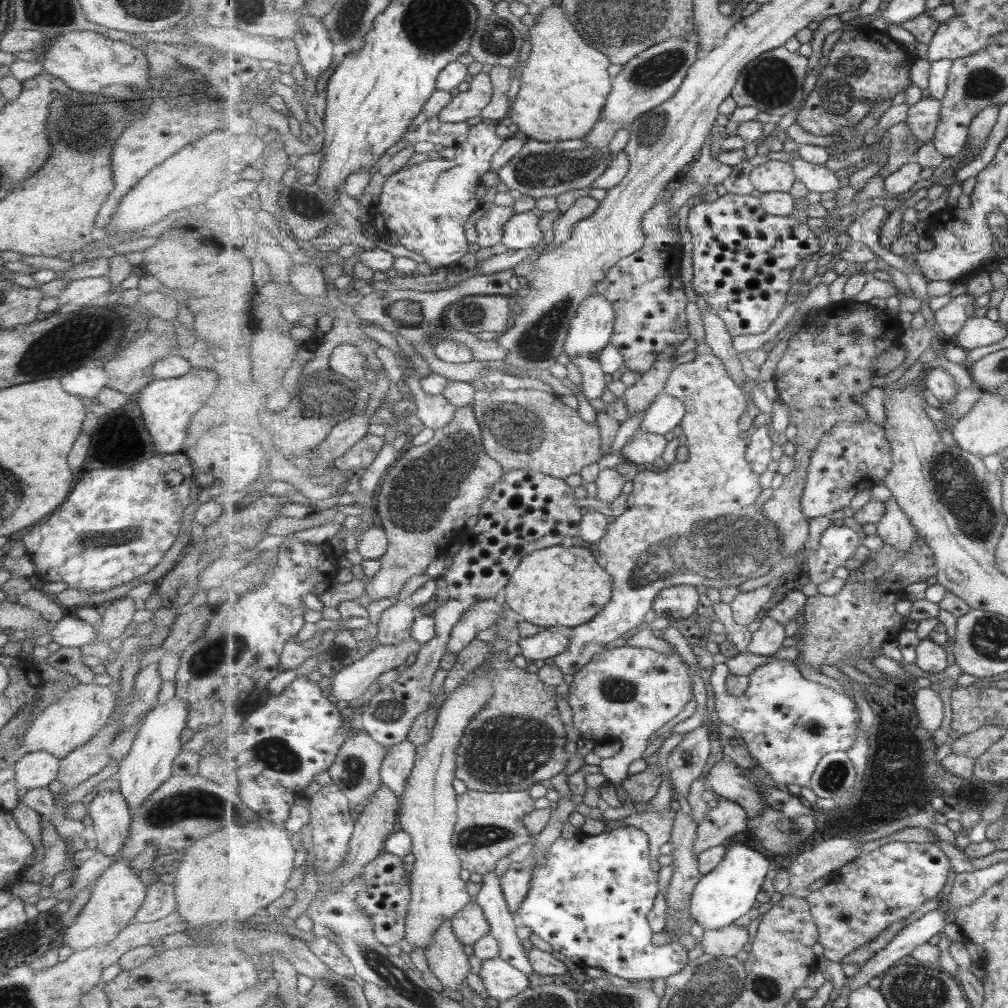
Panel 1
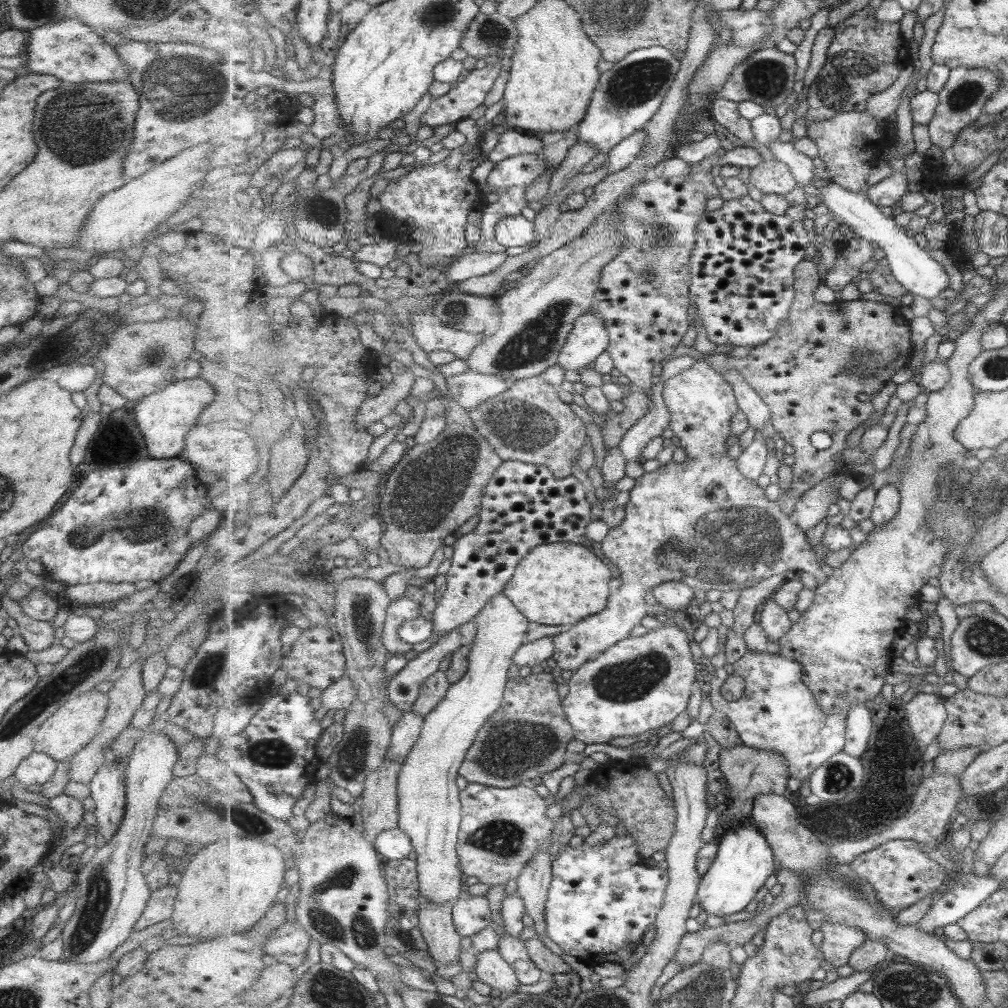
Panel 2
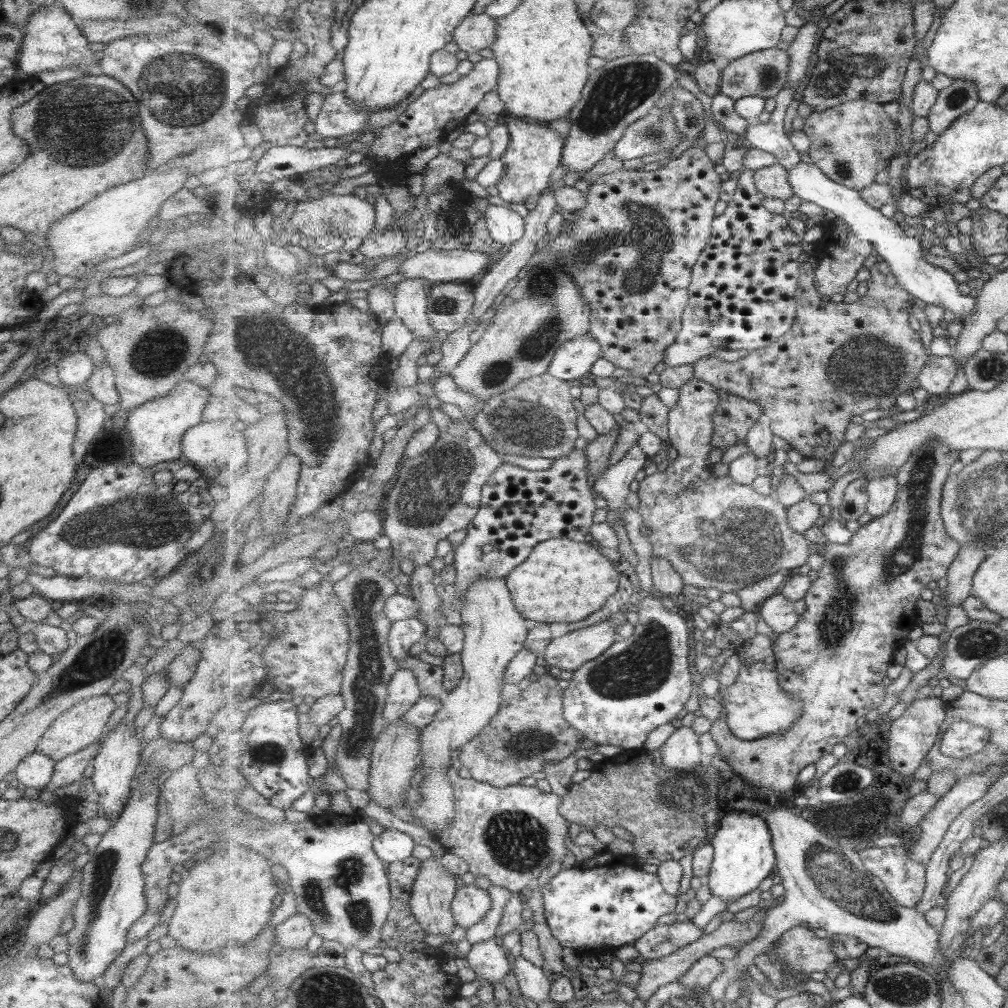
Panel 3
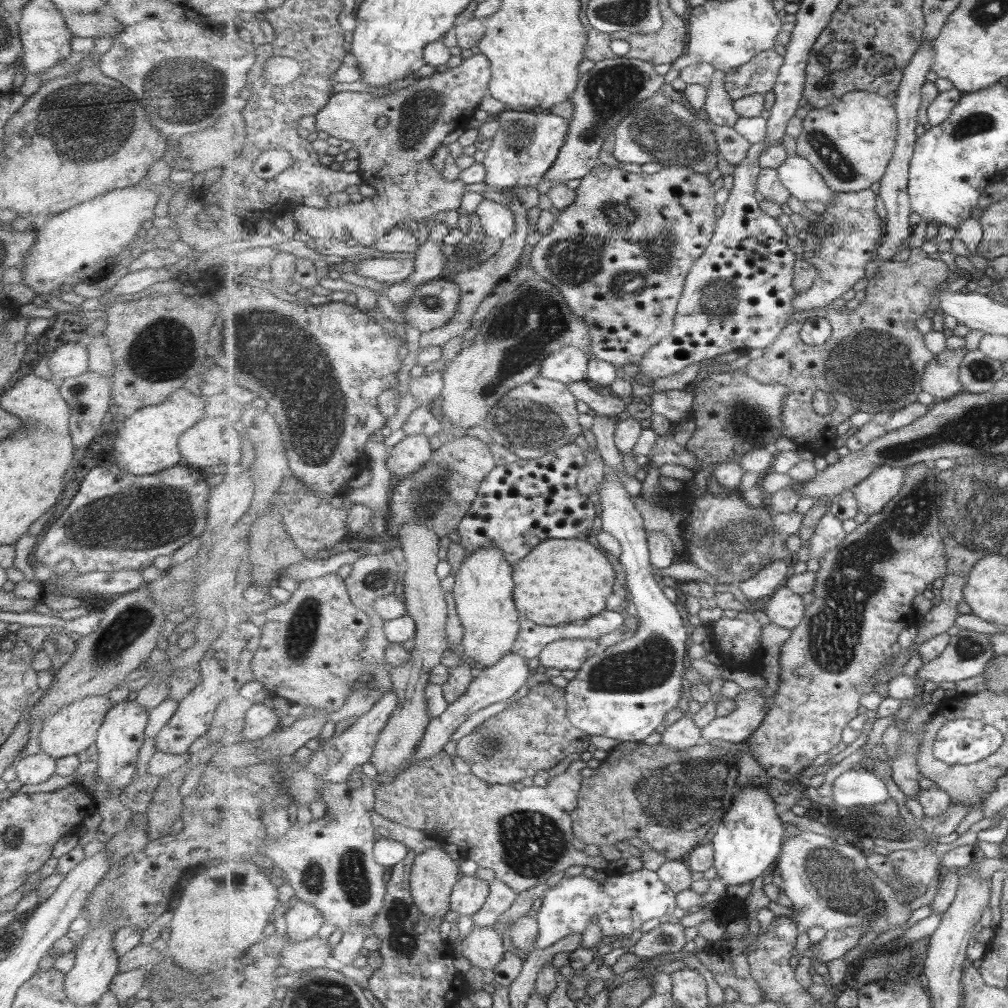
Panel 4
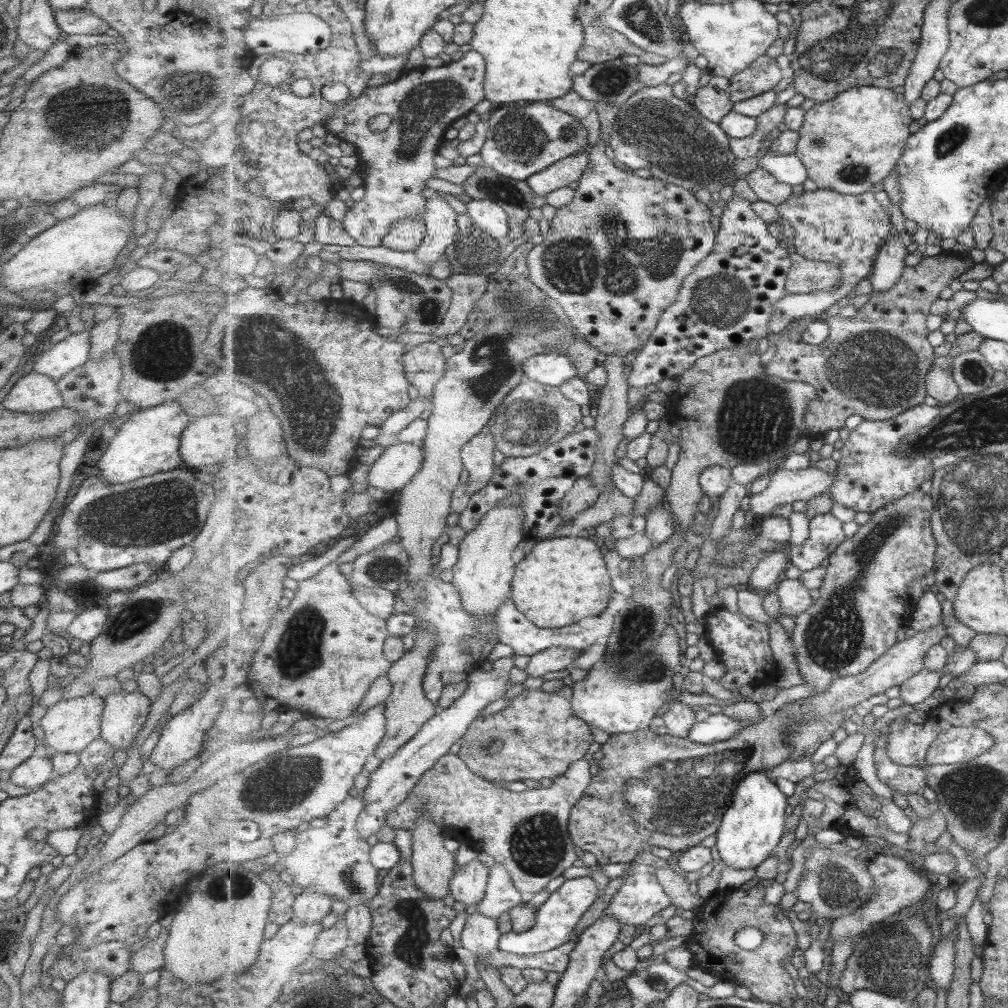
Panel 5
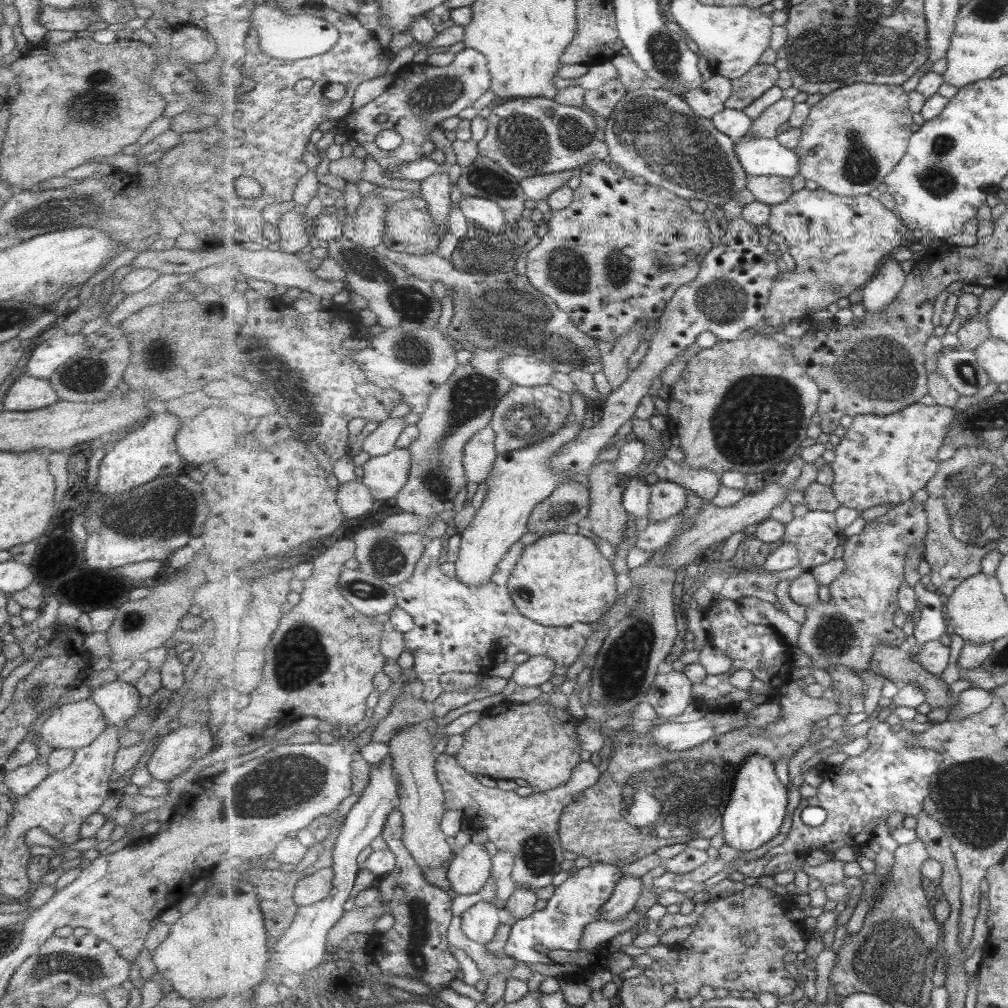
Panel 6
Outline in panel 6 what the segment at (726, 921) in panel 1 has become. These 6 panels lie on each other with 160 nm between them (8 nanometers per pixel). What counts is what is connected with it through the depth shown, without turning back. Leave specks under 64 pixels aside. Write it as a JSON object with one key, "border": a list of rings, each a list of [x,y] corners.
{"border":[[[750,754],[736,773],[736,787],[724,814],[720,832],[726,844],[737,850],[757,850],[761,845],[773,840],[783,826],[783,818],[790,812],[789,797],[785,783],[777,776],[776,764],[768,756]]]}

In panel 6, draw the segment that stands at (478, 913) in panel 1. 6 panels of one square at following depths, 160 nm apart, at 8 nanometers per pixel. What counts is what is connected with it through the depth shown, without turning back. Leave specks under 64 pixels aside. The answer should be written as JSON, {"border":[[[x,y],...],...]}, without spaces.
{"border":[[[470,842],[456,851],[448,866],[447,878],[459,894],[475,894],[491,878],[493,867],[492,856],[484,844]]]}

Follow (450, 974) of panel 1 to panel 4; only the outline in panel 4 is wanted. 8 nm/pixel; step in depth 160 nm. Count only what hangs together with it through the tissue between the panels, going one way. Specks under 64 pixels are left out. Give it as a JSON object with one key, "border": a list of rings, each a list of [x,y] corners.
{"border":[[[441,847],[427,848],[417,855],[411,875],[414,901],[424,915],[442,919],[452,908],[452,892],[462,876],[459,863]]]}

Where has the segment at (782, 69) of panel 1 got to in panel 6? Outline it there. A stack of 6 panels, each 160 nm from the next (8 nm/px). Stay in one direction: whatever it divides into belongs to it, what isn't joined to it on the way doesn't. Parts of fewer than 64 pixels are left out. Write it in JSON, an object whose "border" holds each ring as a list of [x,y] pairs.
{"border":[[[756,65],[741,79],[733,79],[733,95],[726,102],[726,109],[745,111],[765,92],[773,89],[779,80],[779,70],[773,65]]]}

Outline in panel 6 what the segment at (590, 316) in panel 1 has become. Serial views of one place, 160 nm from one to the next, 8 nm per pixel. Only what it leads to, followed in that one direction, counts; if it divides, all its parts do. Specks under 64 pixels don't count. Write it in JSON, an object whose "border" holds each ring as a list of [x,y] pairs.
{"border":[[[507,356],[501,361],[501,375],[514,385],[536,387],[547,385],[555,369],[536,356]]]}

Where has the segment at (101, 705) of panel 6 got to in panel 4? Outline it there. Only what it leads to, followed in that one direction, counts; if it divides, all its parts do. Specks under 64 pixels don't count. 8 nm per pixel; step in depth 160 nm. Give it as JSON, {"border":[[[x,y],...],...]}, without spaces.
{"border":[[[126,700],[119,702],[107,710],[104,719],[101,721],[97,734],[95,735],[94,746],[98,750],[98,767],[95,776],[99,778],[101,788],[123,788],[130,784],[134,778],[138,750],[144,741],[144,730],[149,716],[149,710],[137,706],[134,701]]]}

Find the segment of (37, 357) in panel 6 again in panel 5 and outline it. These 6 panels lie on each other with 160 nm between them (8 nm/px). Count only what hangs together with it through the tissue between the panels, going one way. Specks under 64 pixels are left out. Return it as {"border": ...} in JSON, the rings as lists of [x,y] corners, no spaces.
{"border":[[[89,329],[71,333],[49,345],[32,364],[32,371],[59,380],[65,373],[83,364],[89,357]]]}

